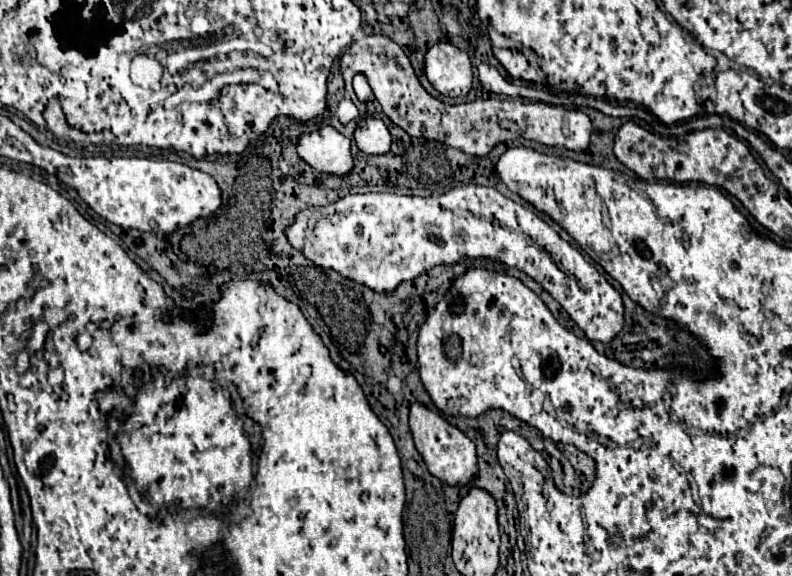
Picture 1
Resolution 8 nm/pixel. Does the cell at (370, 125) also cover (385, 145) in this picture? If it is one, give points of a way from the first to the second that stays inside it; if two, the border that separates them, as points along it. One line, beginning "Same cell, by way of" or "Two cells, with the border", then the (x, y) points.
Same cell, by way of (374, 138)

